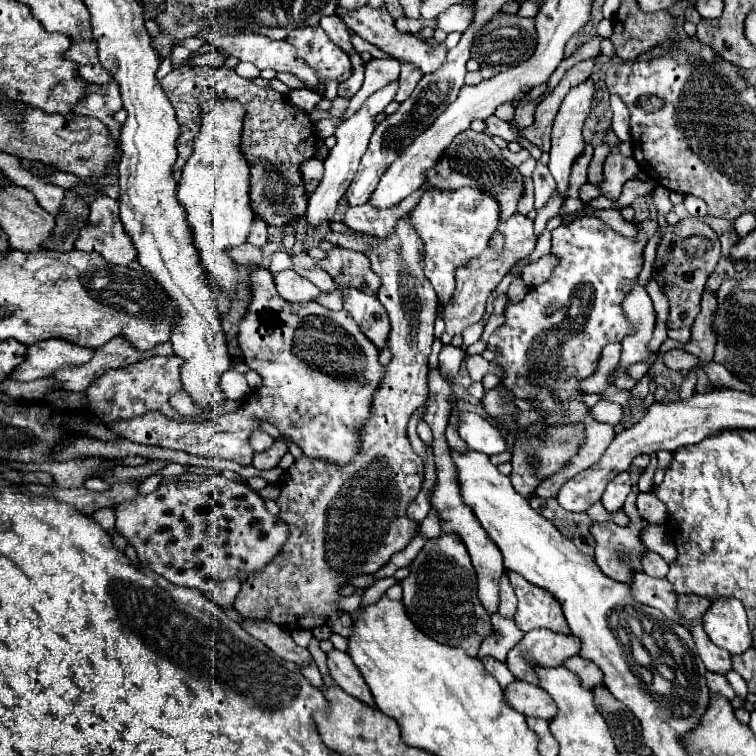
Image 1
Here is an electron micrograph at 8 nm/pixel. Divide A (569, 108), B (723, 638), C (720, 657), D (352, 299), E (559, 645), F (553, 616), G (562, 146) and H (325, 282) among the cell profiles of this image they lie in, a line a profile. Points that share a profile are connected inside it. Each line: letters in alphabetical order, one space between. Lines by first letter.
A G
B
C
D
E
F
H

